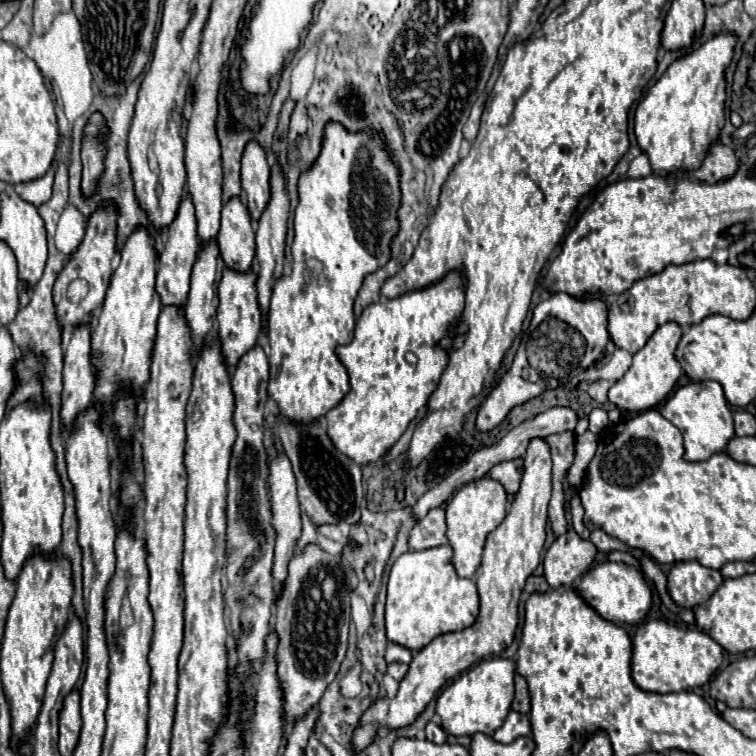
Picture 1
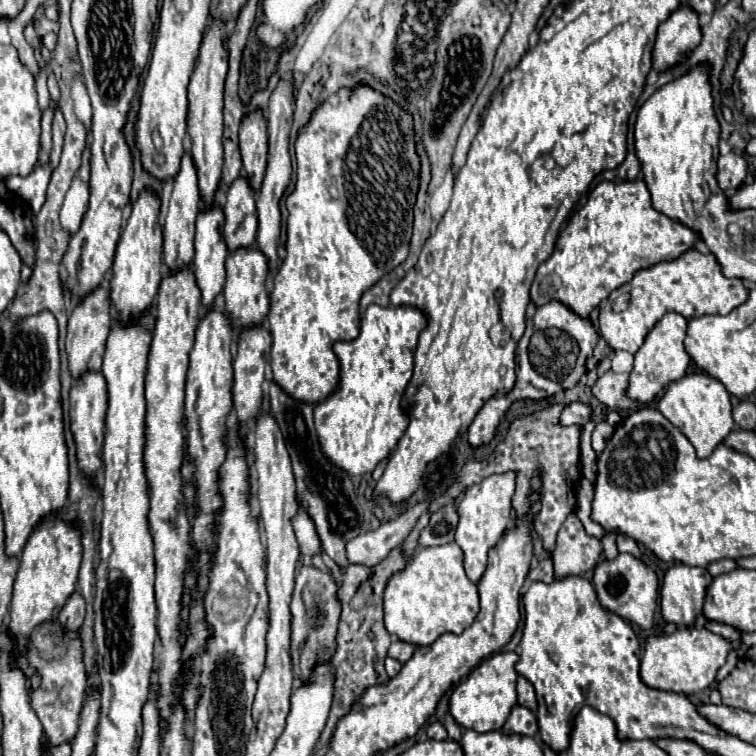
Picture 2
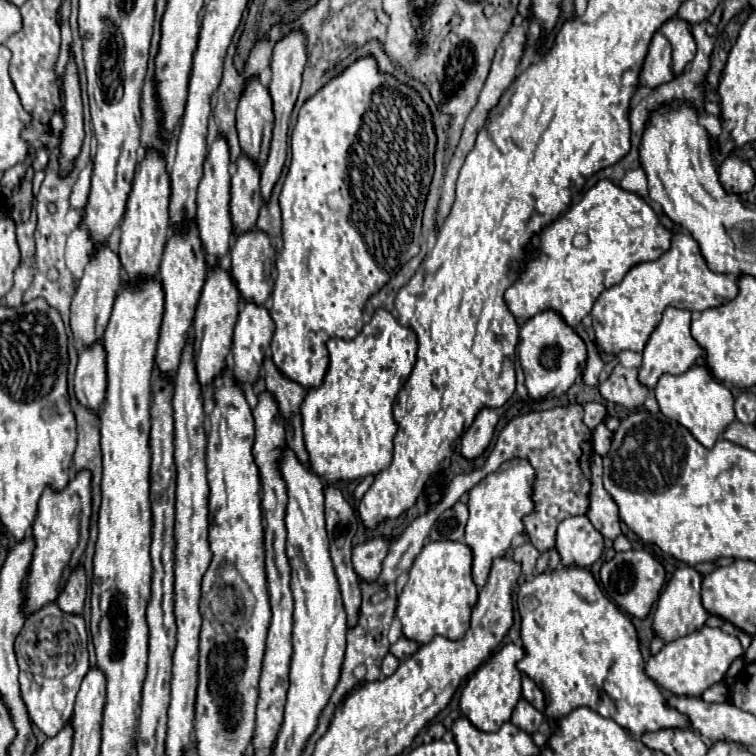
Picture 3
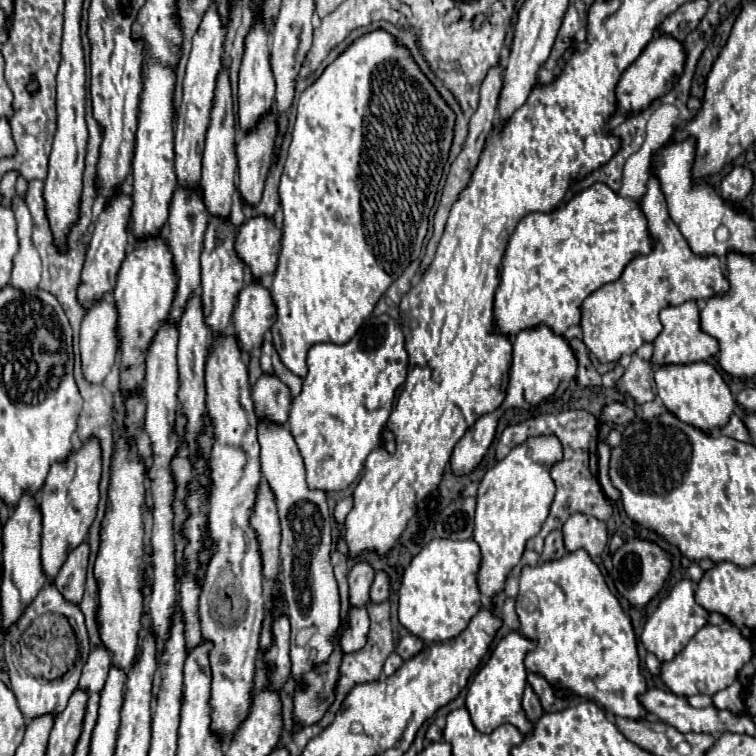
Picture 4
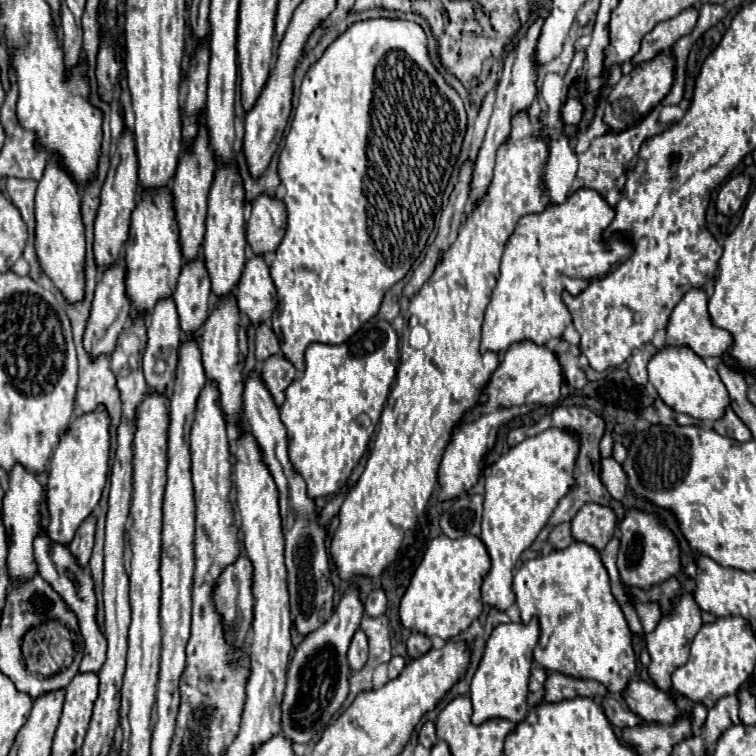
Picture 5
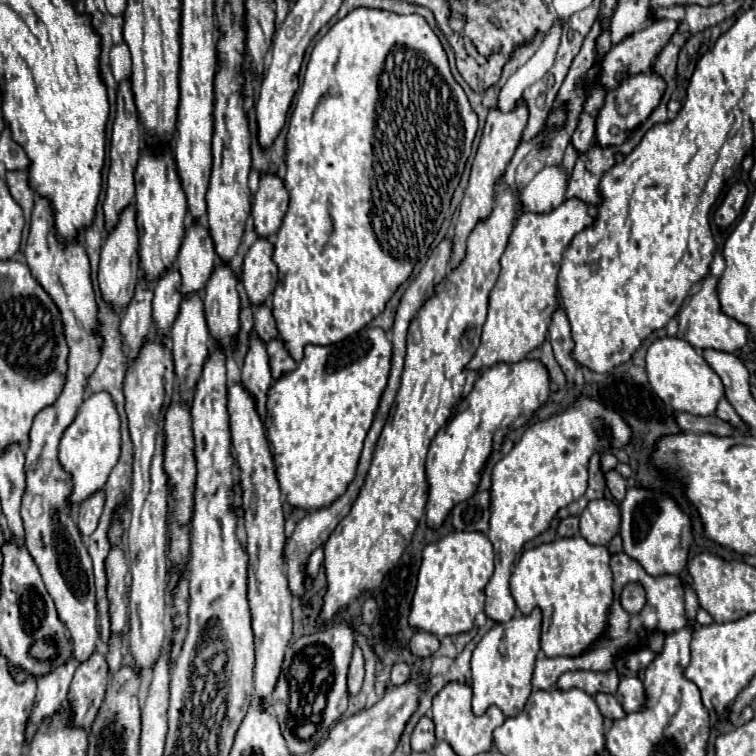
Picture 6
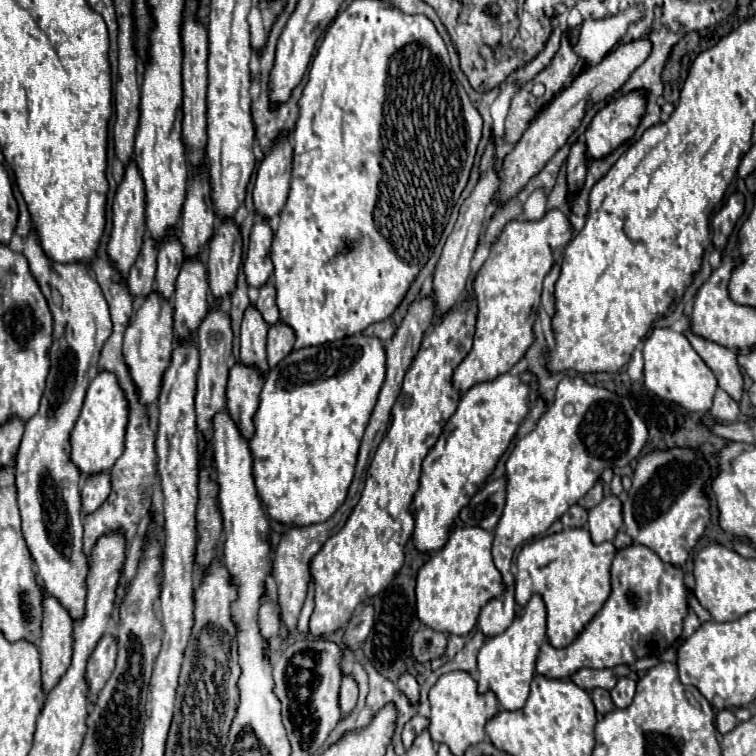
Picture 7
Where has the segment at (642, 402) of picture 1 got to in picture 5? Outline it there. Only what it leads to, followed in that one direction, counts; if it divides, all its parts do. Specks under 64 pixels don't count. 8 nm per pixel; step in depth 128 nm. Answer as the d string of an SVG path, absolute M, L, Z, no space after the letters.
M690 290L676 304L676 308L672 310L672 314L668 318L668 326L666 326L666 346L688 346L700 358L716 358L716 356L722 356L730 348L732 336L726 330L720 330L720 328L712 326L706 304L708 302L706 302L706 292L704 290Z

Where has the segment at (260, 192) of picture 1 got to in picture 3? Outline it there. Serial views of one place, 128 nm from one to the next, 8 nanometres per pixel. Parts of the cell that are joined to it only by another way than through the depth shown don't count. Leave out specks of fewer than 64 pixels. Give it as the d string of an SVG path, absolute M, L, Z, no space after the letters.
M252 78L246 82L246 90L236 110L236 130L244 156L248 156L258 168L268 158L272 138L272 98L260 80Z

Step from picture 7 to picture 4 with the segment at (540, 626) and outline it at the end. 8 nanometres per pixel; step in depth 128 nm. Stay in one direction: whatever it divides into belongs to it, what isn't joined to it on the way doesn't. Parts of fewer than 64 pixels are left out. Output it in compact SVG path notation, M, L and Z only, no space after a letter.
M512 632L508 636L504 636L498 646L494 648L490 660L476 672L476 676L472 678L472 684L468 686L466 692L466 708L470 712L470 718L474 722L474 726L488 734L494 728L498 728L500 724L514 724L516 728L520 728L523 735L531 733L533 724L530 724L524 716L522 710L522 694L526 688L526 668L524 668L524 658L528 654L528 650L534 650L536 642L520 636L518 632Z

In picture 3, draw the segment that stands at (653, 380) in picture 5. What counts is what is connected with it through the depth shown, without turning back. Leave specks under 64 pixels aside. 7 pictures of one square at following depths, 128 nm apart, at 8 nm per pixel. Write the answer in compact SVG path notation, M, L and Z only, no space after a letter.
M692 366L688 372L680 374L680 376L672 376L672 374L664 374L656 388L654 388L660 412L664 416L668 416L670 420L676 420L678 424L682 424L684 428L690 430L690 434L704 446L704 448L712 448L716 444L716 440L722 436L724 428L728 428L728 424L734 422L734 398L728 386L724 386L722 382L718 382L710 370L706 366Z

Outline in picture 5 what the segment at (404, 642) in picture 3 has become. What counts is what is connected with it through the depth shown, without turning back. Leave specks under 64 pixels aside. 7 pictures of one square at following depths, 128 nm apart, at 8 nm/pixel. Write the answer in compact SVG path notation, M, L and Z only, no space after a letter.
M418 632L410 634L410 638L408 638L408 642L406 642L406 652L408 652L410 658L422 656L422 654L426 654L430 648L432 648L430 638L424 636L424 634L418 634Z

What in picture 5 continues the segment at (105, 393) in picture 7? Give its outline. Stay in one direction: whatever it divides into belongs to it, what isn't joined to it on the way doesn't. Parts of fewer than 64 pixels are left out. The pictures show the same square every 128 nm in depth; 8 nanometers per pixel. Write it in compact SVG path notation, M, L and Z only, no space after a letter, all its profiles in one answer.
M104 408L94 410L92 414L78 416L70 430L60 438L56 446L50 466L48 466L48 482L46 482L46 506L48 506L48 526L46 534L54 544L70 544L76 528L94 512L102 488L106 484L108 474L108 436L110 418Z

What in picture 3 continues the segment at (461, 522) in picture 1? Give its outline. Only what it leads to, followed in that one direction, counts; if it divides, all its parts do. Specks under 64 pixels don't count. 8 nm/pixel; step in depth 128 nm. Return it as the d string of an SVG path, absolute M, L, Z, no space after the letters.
M508 460L504 462L494 474L488 474L484 480L480 480L472 490L468 498L468 522L464 530L464 542L472 550L472 578L478 588L486 584L490 564L496 556L504 556L510 550L510 542L516 534L522 532L524 524L522 518L532 512L534 504L530 500L530 484L534 480L534 468L528 464L528 460Z

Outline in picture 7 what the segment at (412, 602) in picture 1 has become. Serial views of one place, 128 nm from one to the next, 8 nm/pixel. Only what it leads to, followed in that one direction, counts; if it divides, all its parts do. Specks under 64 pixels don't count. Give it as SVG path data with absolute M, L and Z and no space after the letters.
M456 528L448 542L434 552L418 570L418 580L416 580L416 612L418 612L418 620L424 622L428 628L438 630L438 632L448 632L448 634L458 634L458 636L466 636L478 620L480 608L494 596L502 594L502 576L496 570L494 562L492 562L492 532L484 530L484 528Z

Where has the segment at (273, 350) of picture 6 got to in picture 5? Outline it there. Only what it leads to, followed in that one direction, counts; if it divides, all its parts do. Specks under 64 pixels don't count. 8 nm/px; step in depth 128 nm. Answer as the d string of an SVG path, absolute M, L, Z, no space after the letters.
M270 356L260 370L260 378L270 390L274 402L280 406L284 402L284 388L296 378L296 368L282 356Z

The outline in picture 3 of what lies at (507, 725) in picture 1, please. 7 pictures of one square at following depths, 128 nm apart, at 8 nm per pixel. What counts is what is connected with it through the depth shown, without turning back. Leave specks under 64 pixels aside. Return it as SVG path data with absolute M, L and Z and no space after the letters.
M520 698L516 708L514 708L514 714L512 714L510 722L516 724L520 730L528 732L528 734L534 734L534 732L538 732L540 724L544 722L544 714L538 712L536 708L532 708L524 698Z

